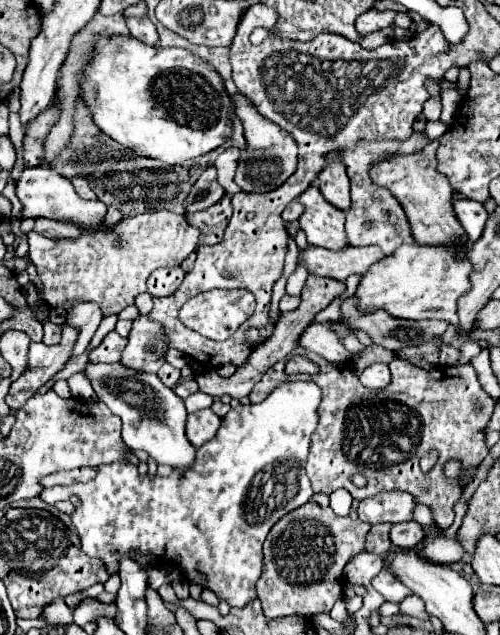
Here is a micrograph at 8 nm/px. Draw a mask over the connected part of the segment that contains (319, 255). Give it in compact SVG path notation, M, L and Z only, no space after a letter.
M349 246L345 248L343 252L327 252L327 248L307 248L303 254L301 254L301 262L307 264L307 270L311 274L317 274L317 276L327 276L327 278L333 278L333 280L345 280L347 276L351 274L365 274L375 262L383 260L385 254L381 248L377 246L361 246L361 248L355 248L355 246Z

